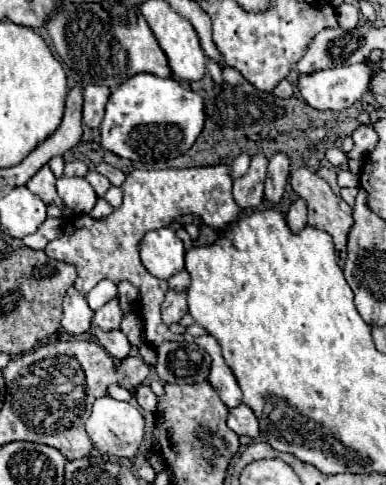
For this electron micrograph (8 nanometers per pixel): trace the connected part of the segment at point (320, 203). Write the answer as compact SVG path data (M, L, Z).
M307 168L291 172L293 190L307 202L309 226L321 228L331 234L339 256L339 266L345 266L347 258L347 236L353 226L353 216L343 212L339 198L333 194L329 184Z

